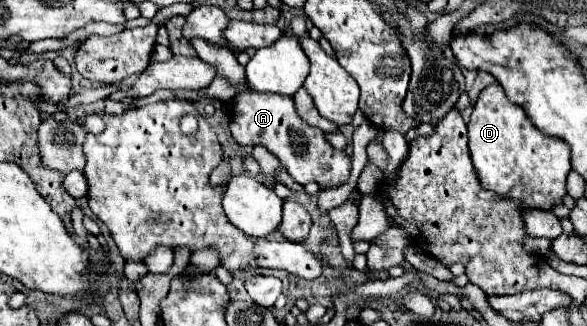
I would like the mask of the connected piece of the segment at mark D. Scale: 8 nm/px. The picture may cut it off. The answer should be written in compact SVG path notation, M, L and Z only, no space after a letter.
M491 84L479 94L467 128L469 128L471 160L473 160L477 178L485 190L493 190L495 194L505 196L505 198L513 200L519 208L527 208L527 210L533 210L533 208L551 210L555 204L563 204L563 198L567 194L565 180L567 180L567 174L571 172L569 146L559 138L549 138L549 136L541 134L529 122L523 108L509 102L509 98L505 96L505 92L499 84Z

